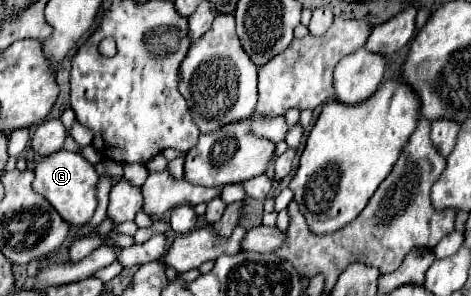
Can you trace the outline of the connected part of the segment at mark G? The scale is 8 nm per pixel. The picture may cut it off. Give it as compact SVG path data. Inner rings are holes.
M60 149L44 157L36 165L34 189L50 201L50 205L62 215L64 221L68 221L74 227L82 227L88 223L88 219L94 215L98 207L98 197L96 197L98 181L100 181L100 175L96 173L94 165L86 157L82 157L76 151Z

